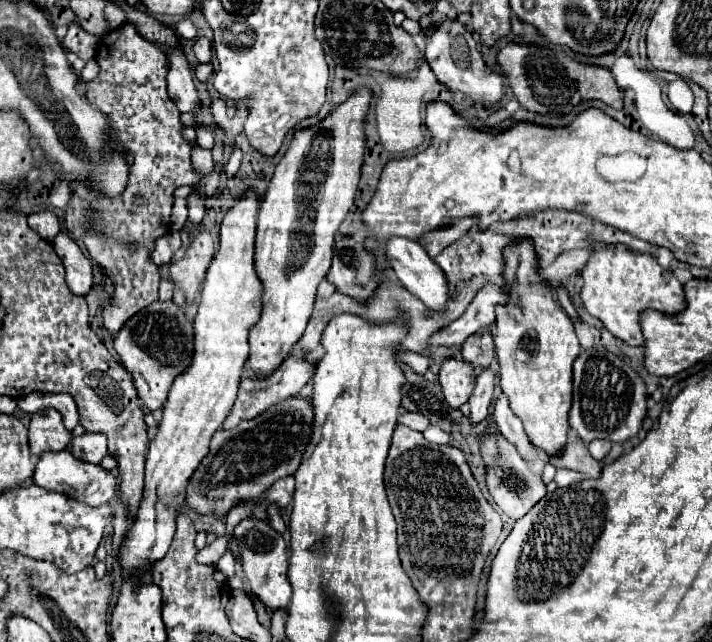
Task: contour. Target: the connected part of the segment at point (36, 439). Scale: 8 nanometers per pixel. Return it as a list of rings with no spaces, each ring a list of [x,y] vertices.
[[[45,408],[31,416],[29,446],[35,456],[47,450],[61,452],[71,444],[71,432],[63,426],[61,414],[55,408]]]

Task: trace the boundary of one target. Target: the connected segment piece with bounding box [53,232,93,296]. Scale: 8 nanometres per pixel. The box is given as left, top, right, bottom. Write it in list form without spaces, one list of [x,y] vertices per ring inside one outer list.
[[[57,234],[53,240],[53,248],[65,266],[67,286],[73,294],[85,296],[93,286],[93,264],[83,254],[79,244],[69,234]]]

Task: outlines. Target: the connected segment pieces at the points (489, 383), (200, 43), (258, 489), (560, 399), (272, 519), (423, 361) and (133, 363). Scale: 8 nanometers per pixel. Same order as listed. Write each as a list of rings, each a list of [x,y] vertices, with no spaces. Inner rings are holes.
[[[491,368],[483,370],[477,380],[475,380],[475,390],[469,398],[469,408],[471,408],[471,424],[479,424],[485,420],[489,406],[493,402],[493,388],[495,388],[495,374]]]
[[[199,38],[193,44],[193,52],[199,62],[209,62],[211,60],[211,42],[207,38]]]
[[[297,394],[277,402],[251,420],[243,420],[231,430],[217,430],[213,434],[213,450],[191,476],[187,506],[197,514],[221,520],[239,498],[263,494],[263,490],[267,490],[275,480],[295,474],[313,434],[313,420],[315,414],[311,402]]]
[[[529,240],[511,244],[505,252],[505,280],[511,304],[497,308],[495,350],[501,368],[501,390],[509,396],[511,410],[521,418],[529,442],[547,456],[559,456],[567,446],[569,410],[573,390],[573,362],[581,352],[571,318],[539,278],[535,252]]]
[[[271,505],[268,508],[268,514],[268,521],[271,523],[272,528],[276,529],[279,534],[283,534],[283,532],[285,532],[286,526],[277,506]]]
[[[399,348],[399,358],[401,360],[405,360],[415,372],[419,372],[419,374],[425,374],[425,368],[427,368],[427,358],[425,356],[421,356],[421,354],[415,354],[415,352],[407,352],[407,350],[403,350],[403,348]]]
[[[173,300],[163,304],[153,302],[125,322],[123,330],[119,330],[115,336],[115,350],[121,358],[121,364],[133,376],[133,384],[141,402],[153,412],[163,406],[171,382],[191,366],[193,324],[187,320],[185,310]]]

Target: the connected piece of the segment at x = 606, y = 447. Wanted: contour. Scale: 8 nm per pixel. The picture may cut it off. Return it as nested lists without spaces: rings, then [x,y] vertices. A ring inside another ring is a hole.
[[[595,440],[589,444],[589,452],[597,462],[605,462],[609,450],[611,450],[611,442],[607,442],[607,440]]]

